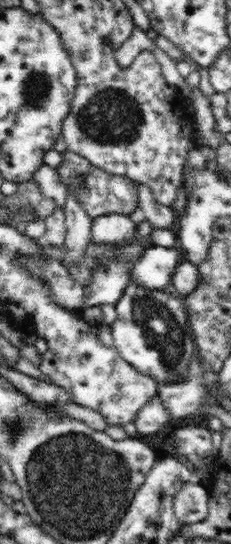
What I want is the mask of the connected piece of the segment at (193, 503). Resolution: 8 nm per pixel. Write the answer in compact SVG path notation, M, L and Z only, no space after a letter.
M184 484L178 489L173 508L176 521L181 524L194 524L208 517L210 490L202 484Z

